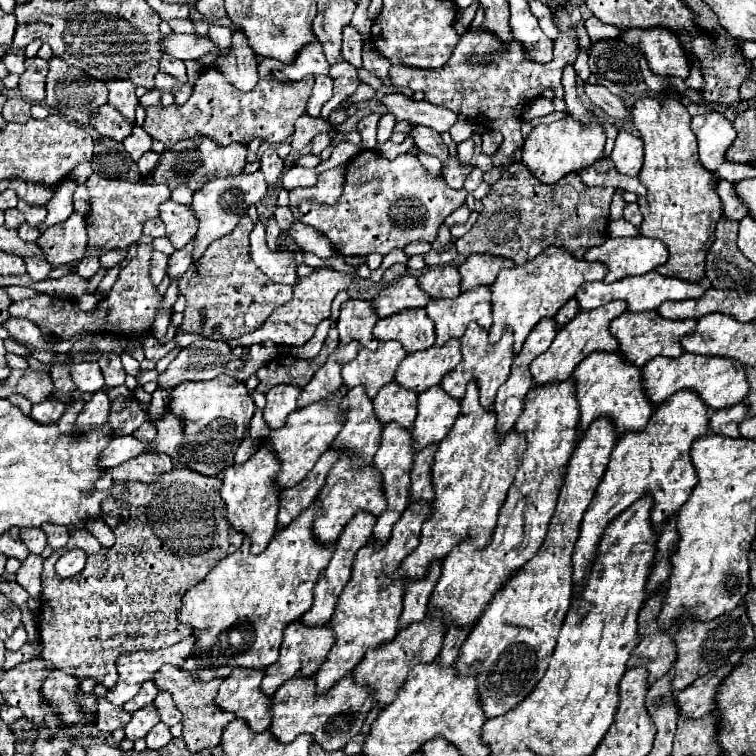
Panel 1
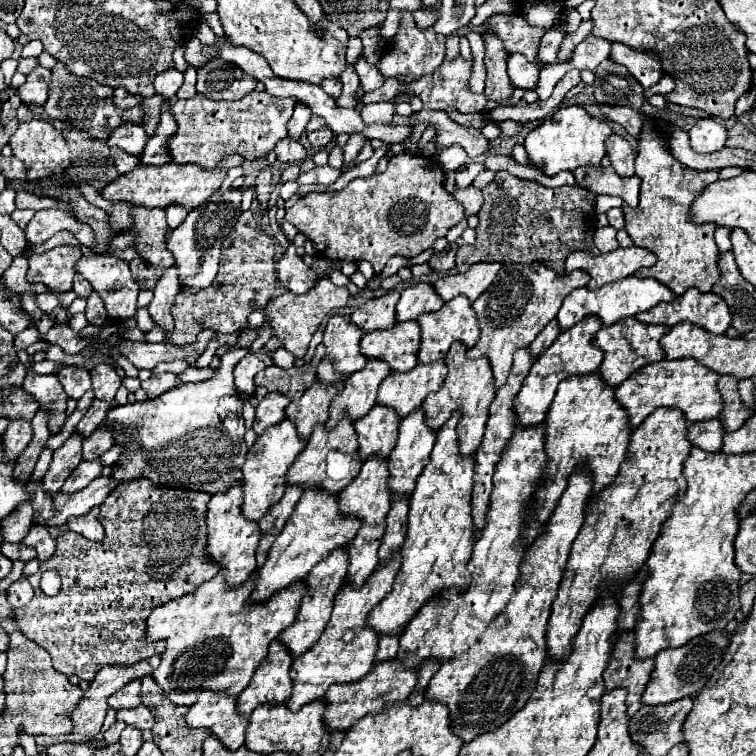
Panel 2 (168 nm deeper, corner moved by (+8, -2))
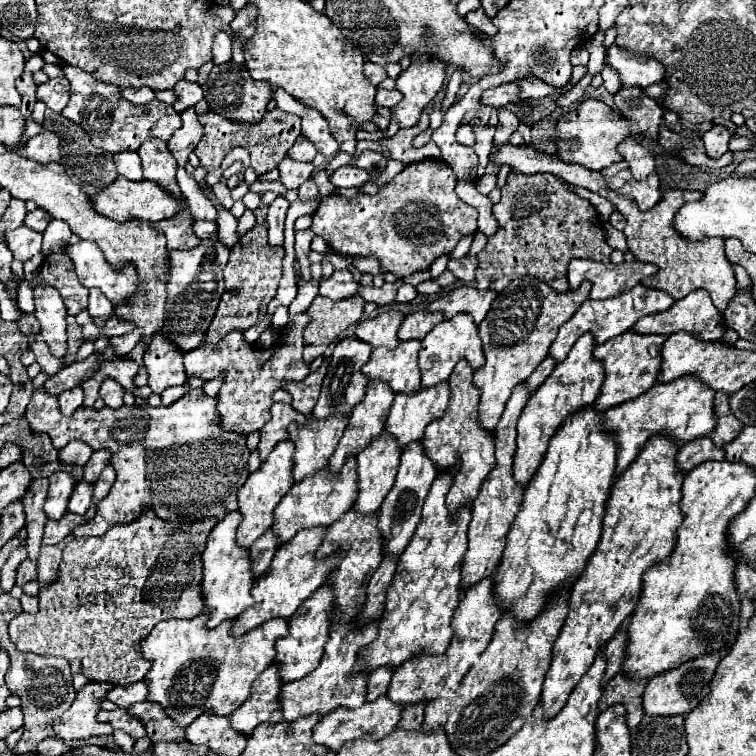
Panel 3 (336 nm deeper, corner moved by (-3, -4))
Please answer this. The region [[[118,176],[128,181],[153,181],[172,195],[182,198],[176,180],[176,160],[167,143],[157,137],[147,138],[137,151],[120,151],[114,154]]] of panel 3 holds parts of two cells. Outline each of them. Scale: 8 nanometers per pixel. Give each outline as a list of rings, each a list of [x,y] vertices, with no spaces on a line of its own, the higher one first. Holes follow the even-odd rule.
[[[157,137],[147,138],[136,152],[143,167],[143,179],[153,181],[172,195],[182,198],[176,180],[176,160],[167,143]]]
[[[120,151],[114,154],[113,159],[118,176],[128,181],[143,180],[143,167],[136,151]]]

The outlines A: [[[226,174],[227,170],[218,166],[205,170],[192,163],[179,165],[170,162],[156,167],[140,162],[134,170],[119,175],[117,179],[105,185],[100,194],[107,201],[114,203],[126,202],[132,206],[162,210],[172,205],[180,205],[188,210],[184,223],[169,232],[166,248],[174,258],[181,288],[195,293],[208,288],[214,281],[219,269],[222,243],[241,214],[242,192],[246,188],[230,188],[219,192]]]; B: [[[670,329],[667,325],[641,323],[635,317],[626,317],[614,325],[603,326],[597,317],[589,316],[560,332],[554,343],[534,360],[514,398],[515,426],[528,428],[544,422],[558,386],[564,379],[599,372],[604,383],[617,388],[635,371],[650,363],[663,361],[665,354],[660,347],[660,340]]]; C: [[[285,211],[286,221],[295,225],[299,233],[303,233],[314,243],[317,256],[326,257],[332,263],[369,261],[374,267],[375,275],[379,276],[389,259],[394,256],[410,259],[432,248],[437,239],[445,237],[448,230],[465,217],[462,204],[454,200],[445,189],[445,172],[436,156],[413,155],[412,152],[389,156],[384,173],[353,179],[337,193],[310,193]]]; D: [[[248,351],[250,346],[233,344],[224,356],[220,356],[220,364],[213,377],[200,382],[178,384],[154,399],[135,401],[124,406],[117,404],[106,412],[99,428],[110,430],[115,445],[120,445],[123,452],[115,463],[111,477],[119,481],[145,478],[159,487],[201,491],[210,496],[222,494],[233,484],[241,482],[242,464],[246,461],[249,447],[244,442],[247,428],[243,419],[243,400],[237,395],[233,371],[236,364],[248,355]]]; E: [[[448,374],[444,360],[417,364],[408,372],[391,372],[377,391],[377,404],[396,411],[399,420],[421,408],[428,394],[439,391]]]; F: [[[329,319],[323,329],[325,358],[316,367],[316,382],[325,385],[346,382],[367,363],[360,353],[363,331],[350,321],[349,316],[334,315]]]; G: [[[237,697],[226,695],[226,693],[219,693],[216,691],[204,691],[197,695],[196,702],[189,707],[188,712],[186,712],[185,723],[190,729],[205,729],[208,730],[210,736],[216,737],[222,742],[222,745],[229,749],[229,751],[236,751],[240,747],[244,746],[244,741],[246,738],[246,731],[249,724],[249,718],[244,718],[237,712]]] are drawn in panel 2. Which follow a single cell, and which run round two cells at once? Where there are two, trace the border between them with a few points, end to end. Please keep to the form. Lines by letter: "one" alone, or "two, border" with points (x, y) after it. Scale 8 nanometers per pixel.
A: two, border (218, 192), (215, 191), (200, 206), (196, 206), (188, 212)
B: two, border (602, 325), (591, 340), (603, 355), (598, 368), (599, 371)
C: one
D: one
E: one
F: one
G: one

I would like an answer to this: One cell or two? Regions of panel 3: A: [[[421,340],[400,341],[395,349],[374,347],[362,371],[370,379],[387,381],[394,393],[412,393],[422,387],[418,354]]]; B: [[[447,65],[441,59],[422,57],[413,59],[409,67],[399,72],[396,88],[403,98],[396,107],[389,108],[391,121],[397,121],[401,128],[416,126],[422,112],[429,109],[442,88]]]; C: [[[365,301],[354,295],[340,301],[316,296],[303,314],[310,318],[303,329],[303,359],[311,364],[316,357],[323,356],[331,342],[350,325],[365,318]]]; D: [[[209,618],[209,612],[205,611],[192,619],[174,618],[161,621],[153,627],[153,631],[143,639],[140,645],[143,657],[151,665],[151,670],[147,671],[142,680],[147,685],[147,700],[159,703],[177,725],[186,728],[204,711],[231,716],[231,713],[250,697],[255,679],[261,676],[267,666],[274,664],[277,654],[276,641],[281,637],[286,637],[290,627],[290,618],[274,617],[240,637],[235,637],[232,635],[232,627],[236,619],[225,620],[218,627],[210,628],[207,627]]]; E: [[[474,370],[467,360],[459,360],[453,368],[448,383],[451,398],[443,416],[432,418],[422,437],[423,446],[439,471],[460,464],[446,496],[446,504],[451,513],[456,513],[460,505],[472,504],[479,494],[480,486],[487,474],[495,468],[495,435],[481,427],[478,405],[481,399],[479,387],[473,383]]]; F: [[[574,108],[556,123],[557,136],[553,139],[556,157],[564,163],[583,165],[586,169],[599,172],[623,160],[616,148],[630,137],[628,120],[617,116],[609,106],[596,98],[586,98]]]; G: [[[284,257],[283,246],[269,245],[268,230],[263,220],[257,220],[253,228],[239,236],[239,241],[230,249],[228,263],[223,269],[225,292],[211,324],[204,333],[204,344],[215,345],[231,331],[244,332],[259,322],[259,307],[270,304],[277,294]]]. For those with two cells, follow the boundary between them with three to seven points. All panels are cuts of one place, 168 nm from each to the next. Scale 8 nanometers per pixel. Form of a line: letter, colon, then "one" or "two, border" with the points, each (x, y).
A: one
B: one
C: one
D: one
E: one
F: one
G: one

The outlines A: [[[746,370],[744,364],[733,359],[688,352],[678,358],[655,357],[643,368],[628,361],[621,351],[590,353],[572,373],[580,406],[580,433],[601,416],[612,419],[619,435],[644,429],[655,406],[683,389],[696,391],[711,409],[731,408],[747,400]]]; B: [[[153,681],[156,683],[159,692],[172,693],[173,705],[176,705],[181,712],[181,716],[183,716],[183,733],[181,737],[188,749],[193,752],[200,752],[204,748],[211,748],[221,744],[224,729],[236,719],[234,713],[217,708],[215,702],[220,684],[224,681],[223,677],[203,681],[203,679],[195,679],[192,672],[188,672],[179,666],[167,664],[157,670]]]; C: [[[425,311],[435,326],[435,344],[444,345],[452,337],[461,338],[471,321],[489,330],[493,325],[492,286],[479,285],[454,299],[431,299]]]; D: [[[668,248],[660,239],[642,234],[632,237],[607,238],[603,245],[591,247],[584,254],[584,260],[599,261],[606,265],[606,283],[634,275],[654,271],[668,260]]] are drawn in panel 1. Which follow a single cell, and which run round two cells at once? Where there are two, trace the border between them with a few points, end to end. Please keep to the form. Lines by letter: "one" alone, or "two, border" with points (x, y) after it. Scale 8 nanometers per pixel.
A: two, border (642, 368), (641, 377), (643, 385), (647, 396), (655, 405)
B: one
C: one
D: one

